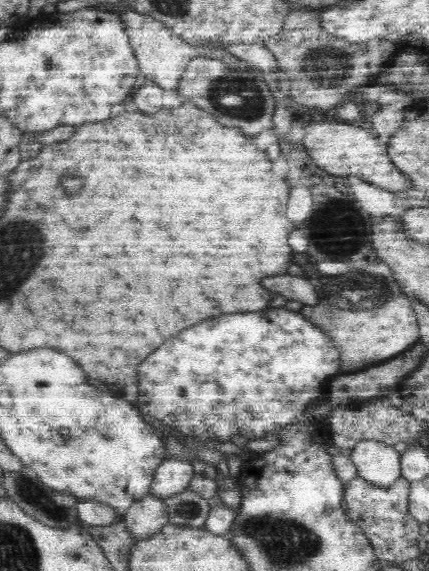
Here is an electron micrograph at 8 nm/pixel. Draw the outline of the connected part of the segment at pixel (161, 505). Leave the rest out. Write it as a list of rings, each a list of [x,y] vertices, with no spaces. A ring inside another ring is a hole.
[[[150,494],[135,502],[123,517],[123,523],[136,540],[153,537],[170,524],[165,502]]]

